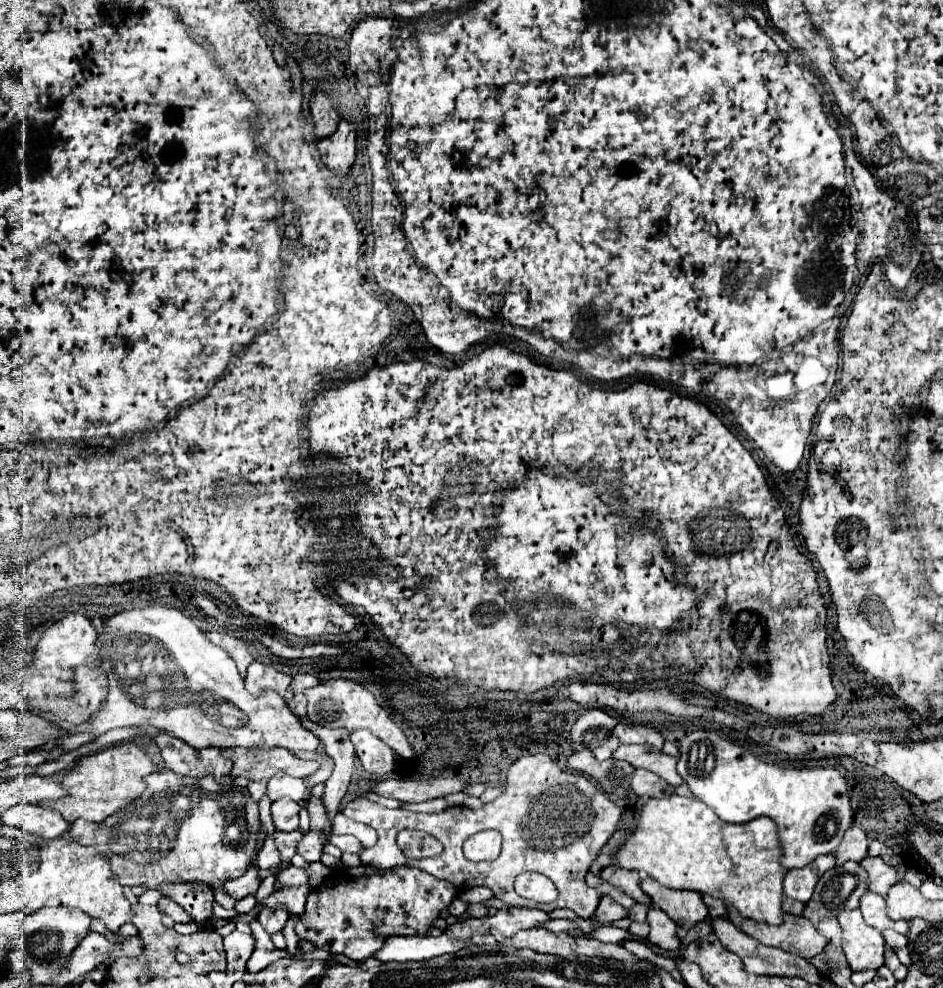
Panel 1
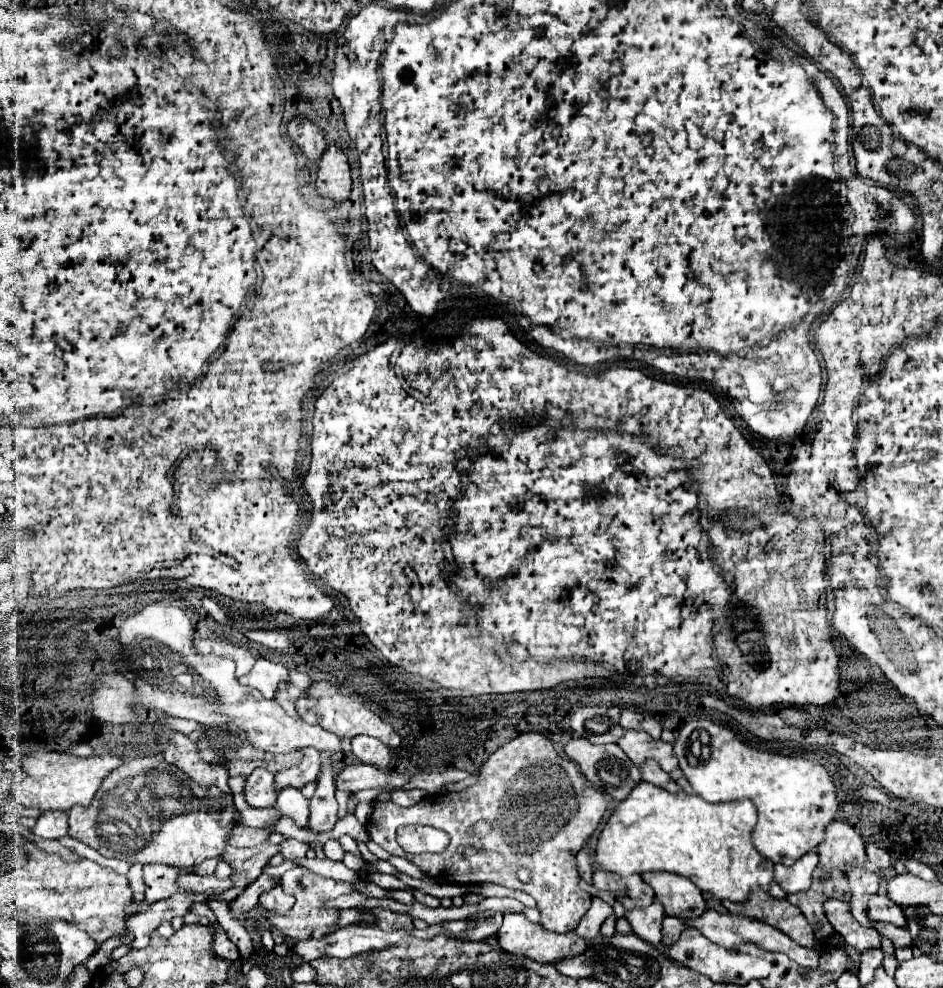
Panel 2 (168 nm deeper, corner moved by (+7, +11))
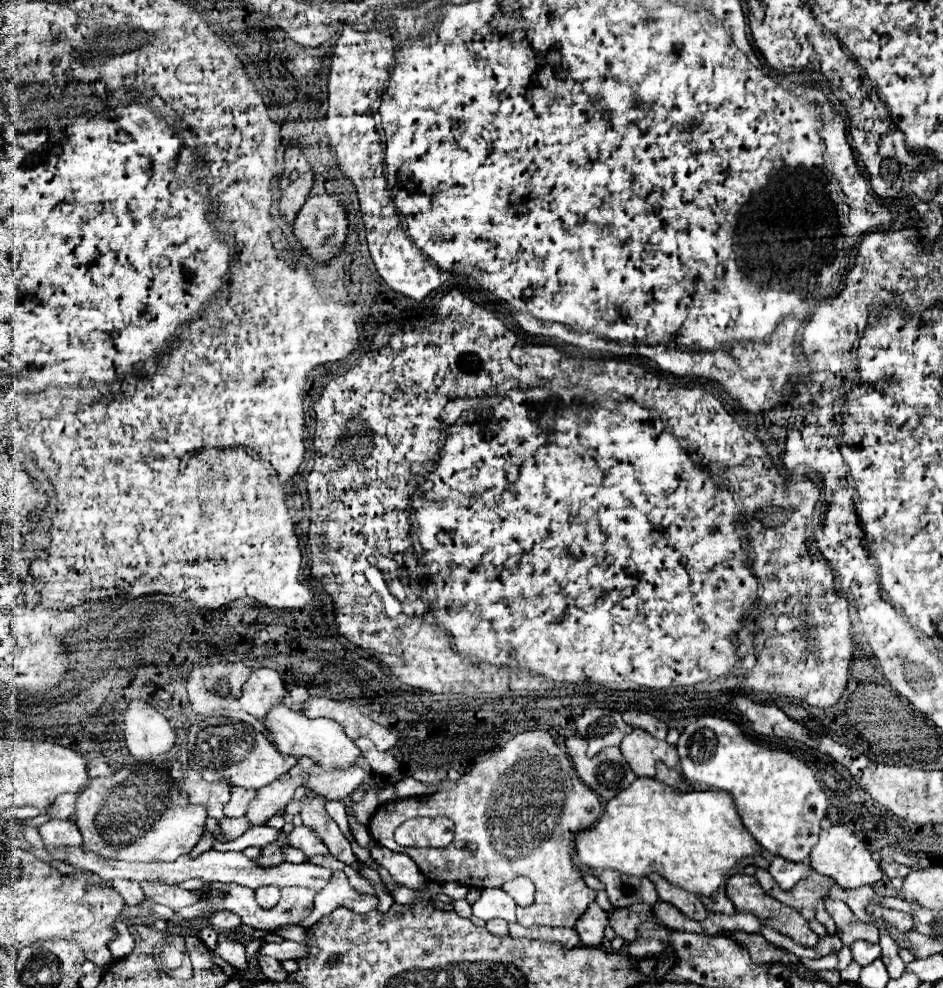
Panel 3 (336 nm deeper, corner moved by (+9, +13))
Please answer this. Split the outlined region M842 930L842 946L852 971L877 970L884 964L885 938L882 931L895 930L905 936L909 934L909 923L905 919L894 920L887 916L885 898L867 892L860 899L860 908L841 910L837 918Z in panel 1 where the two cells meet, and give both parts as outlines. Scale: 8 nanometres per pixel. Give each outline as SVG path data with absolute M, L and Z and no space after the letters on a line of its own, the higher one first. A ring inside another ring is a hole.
M867 892L860 899L860 911L866 924L882 932L895 930L905 936L909 934L909 923L905 919L894 920L887 916L885 898Z
M860 908L841 910L837 918L842 930L842 946L852 971L877 970L884 964L885 938L866 924Z

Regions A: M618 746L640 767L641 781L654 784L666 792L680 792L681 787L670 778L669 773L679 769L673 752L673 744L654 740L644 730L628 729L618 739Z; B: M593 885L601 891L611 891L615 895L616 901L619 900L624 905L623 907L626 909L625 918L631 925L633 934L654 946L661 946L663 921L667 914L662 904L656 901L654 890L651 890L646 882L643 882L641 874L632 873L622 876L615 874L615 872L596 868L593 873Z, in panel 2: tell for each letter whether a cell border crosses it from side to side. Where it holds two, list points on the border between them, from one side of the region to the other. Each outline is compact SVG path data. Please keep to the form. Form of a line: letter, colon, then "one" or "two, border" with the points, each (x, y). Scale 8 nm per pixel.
A: two, border (640, 766), (647, 758), (652, 758), (668, 773)
B: two, border (655, 899), (647, 905), (633, 907), (626, 911)

